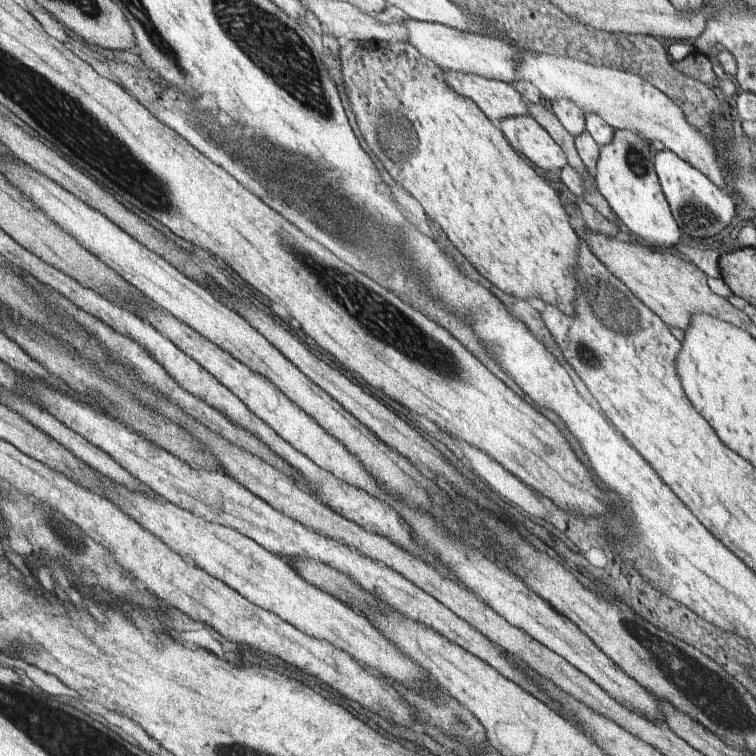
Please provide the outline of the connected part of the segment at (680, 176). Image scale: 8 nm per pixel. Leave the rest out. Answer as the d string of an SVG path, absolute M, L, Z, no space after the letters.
M666 148L655 151L654 168L671 213L682 234L694 238L708 238L720 234L735 219L737 212L732 197L674 152Z

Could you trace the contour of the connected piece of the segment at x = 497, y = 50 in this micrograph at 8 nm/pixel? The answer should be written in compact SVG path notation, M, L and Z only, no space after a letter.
M408 20L403 22L409 30L409 42L415 46L427 59L444 69L463 73L474 73L487 79L496 79L515 85L517 66L519 65L519 48L486 34L461 31L440 23Z

